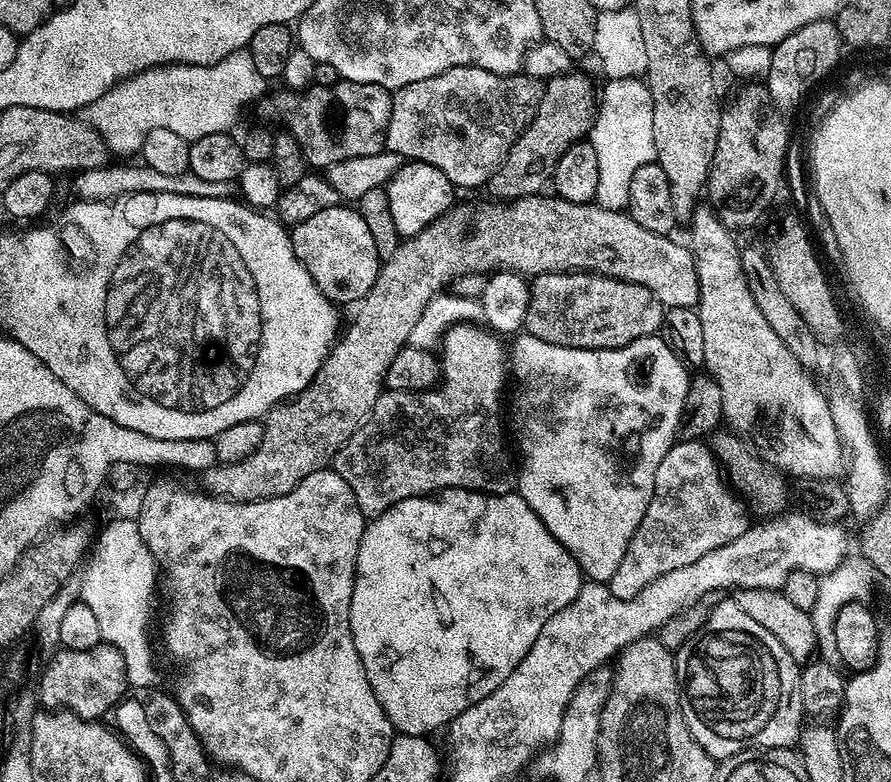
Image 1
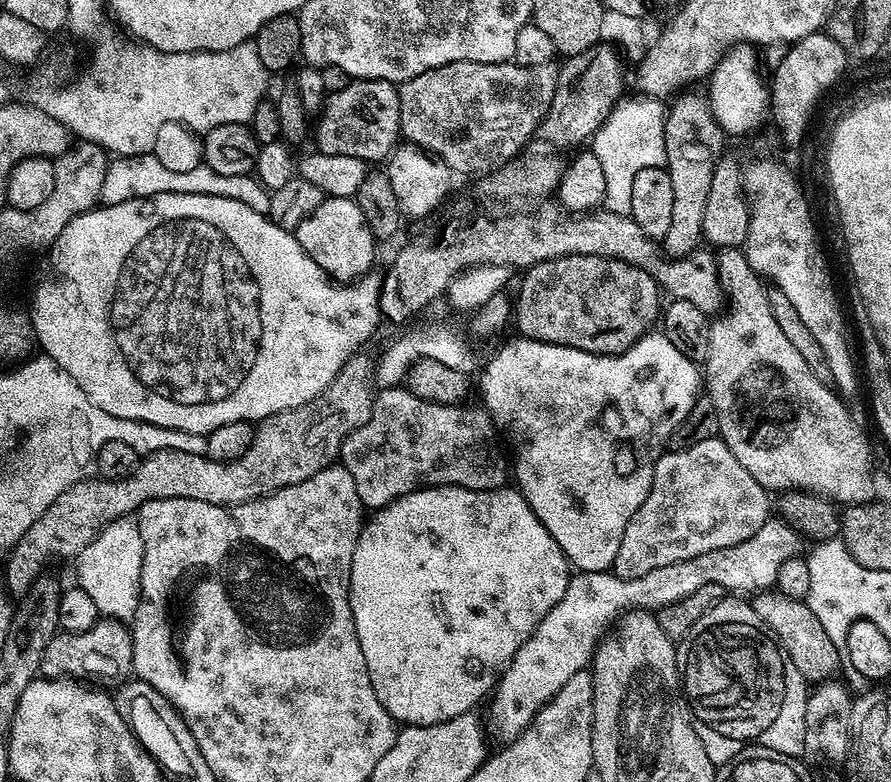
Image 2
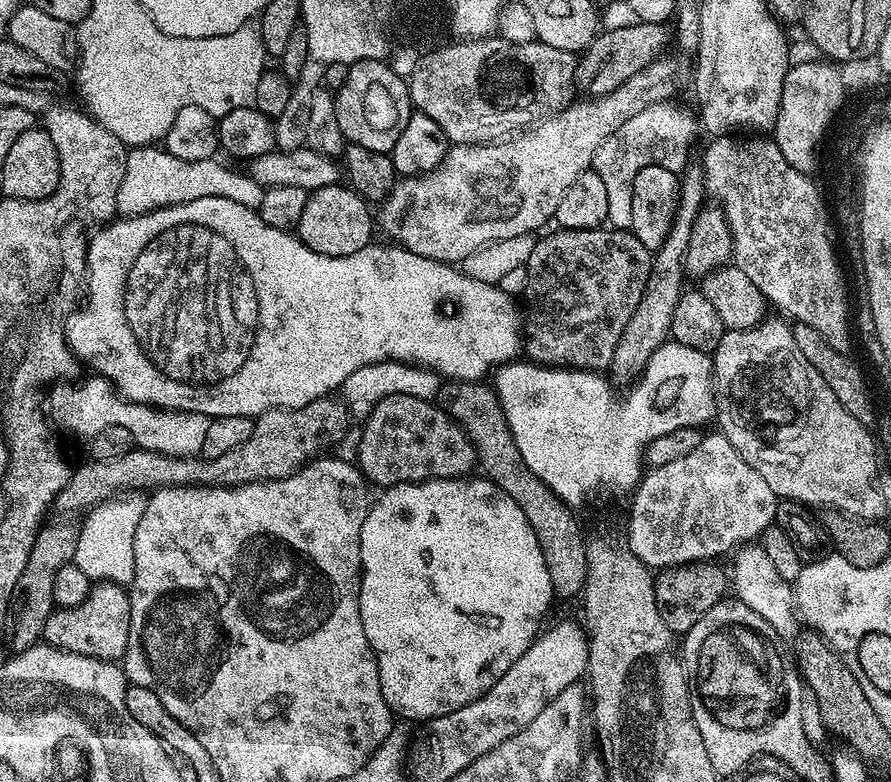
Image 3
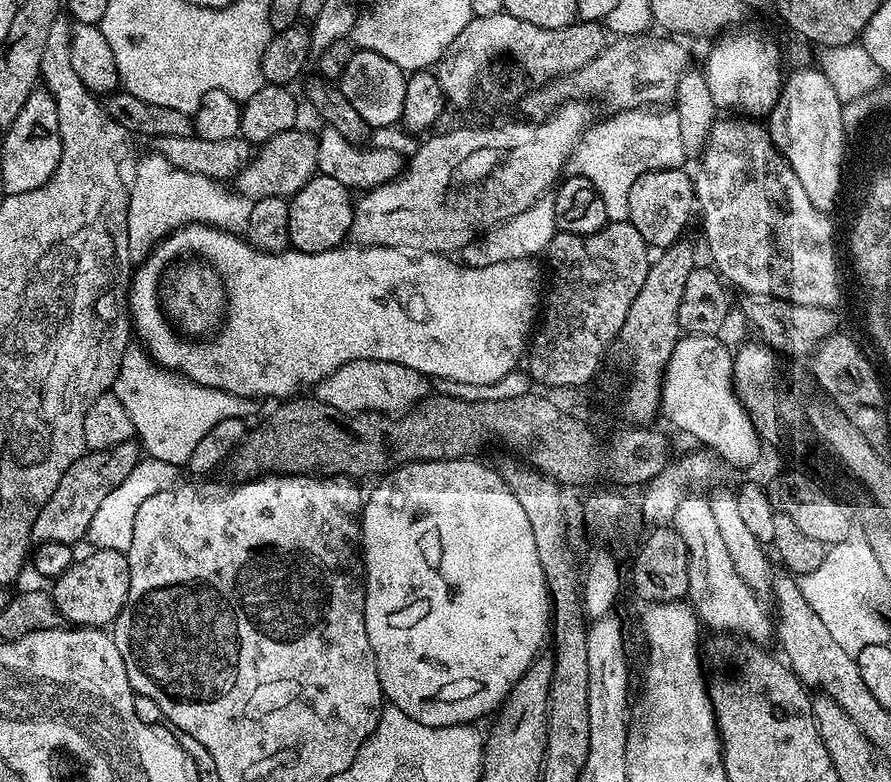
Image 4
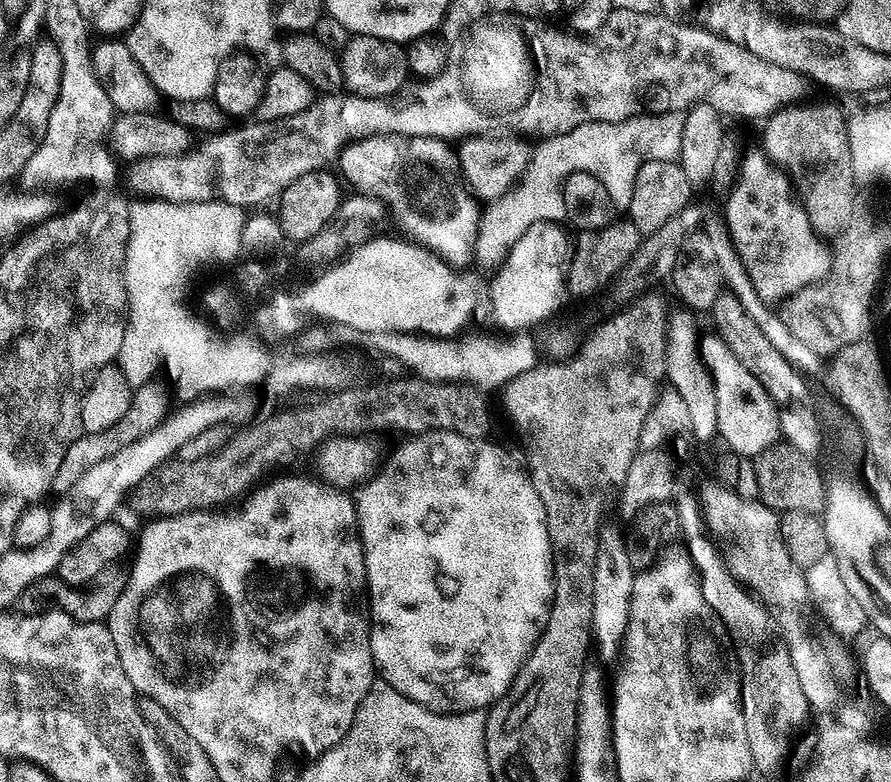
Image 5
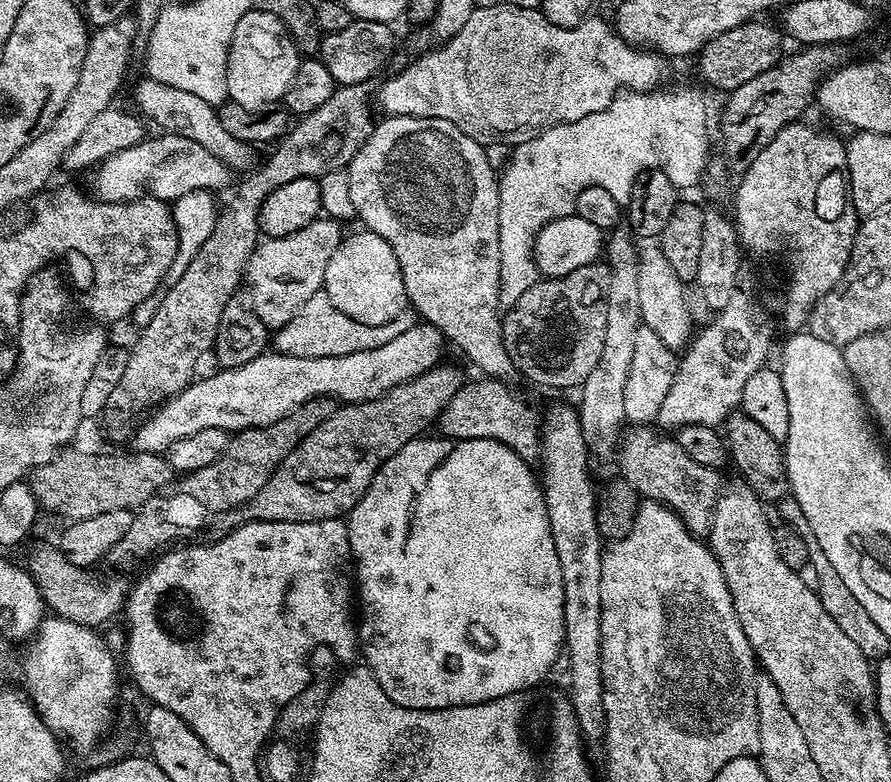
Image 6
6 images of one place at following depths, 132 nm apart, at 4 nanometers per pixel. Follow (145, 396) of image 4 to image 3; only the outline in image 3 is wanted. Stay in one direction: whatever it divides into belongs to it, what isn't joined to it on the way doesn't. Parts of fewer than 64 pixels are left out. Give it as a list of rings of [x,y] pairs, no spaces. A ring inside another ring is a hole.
[[[103,378],[97,384],[86,384],[82,388],[68,392],[60,400],[60,416],[68,428],[73,428],[83,438],[106,430],[106,426],[126,426],[132,435],[135,447],[163,456],[196,458],[200,456],[202,441],[206,438],[209,417],[193,412],[173,412],[170,408],[154,408],[150,404],[139,404],[126,400],[116,390],[116,385]]]

